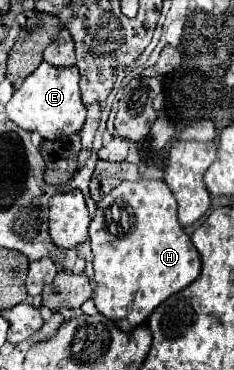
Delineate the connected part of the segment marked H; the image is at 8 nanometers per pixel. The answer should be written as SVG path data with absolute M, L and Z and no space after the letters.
M122 181L100 203L90 223L90 243L94 253L94 303L102 315L130 331L148 321L150 313L176 291L188 287L200 275L200 253L184 233L176 217L176 199L164 181Z

